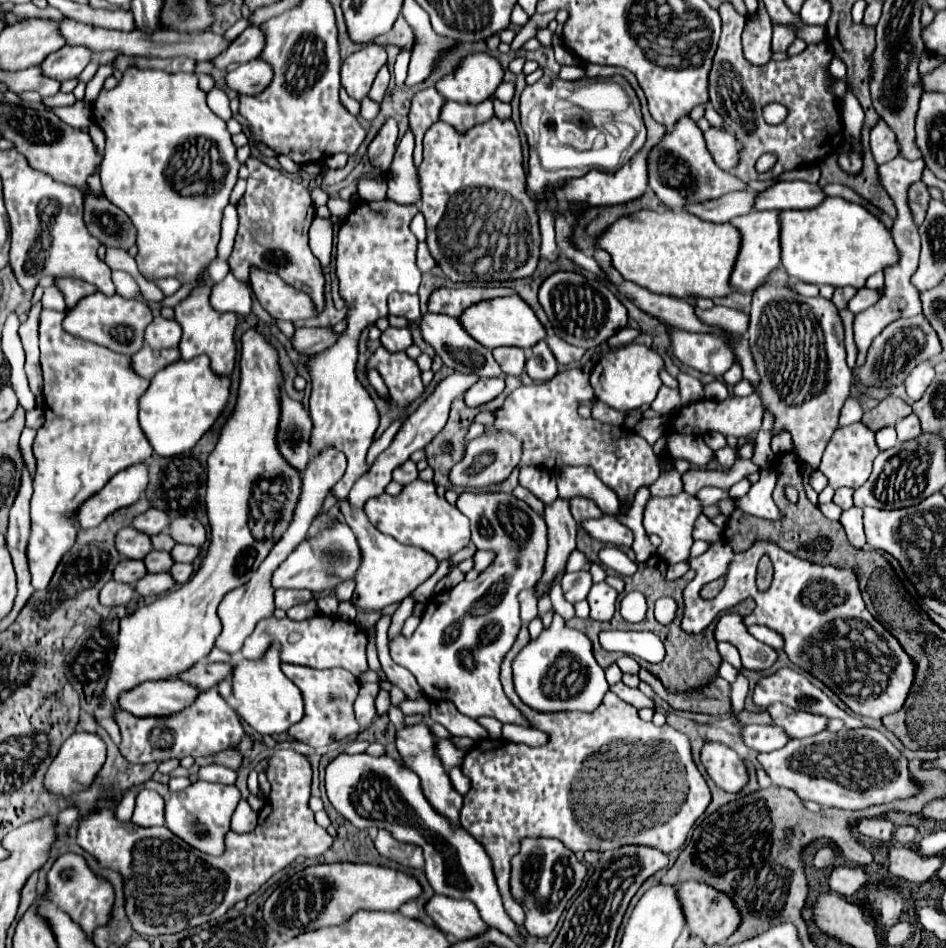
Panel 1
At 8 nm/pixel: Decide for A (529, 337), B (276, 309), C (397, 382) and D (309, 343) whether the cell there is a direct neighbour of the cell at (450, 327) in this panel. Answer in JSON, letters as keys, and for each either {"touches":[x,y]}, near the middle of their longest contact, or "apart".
{"A":{"touches":[472,335]},"B":"apart","C":"apart","D":"apart"}

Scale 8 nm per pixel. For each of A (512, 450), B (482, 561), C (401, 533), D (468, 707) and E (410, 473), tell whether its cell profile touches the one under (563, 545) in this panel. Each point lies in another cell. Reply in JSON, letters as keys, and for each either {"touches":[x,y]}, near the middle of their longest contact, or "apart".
{"A":"apart","B":"apart","C":"apart","D":{"touches":[546,551]},"E":"apart"}

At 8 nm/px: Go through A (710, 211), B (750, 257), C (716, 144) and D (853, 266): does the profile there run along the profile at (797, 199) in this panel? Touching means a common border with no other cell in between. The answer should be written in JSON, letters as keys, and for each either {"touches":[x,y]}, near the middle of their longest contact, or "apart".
{"A":{"touches":[753,200]},"B":{"touches":[768,209]},"C":"apart","D":{"touches":[805,208]}}

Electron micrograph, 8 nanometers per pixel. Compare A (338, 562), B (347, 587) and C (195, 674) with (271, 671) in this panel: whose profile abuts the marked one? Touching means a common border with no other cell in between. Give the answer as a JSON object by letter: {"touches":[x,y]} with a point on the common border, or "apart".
{"A":"apart","B":"apart","C":{"touches":[232,669]}}

